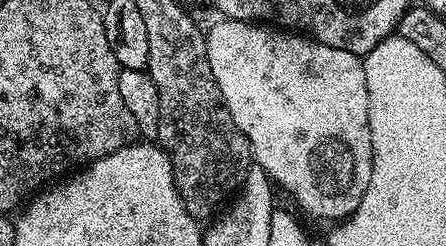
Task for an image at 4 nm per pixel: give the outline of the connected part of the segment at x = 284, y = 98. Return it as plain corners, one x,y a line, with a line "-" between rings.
225,18
219,21
206,32
208,66
212,66
212,78
216,78
236,126
248,138
253,163
266,171
281,191
291,192
308,215
344,221
360,206
372,178
374,155
362,60
348,50
324,46
319,40
277,26

